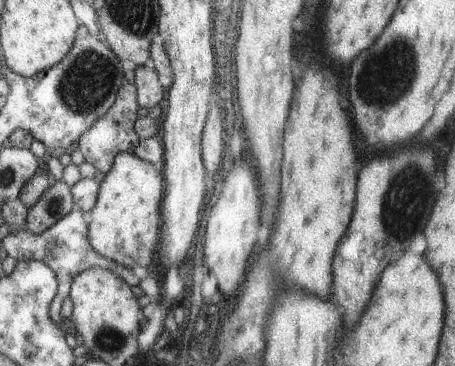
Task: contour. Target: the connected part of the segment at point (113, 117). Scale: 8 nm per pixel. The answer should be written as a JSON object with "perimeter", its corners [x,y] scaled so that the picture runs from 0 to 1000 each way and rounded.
{"perimeter":[[[275,224],[262,246],[251,290],[198,355],[189,358],[180,377],[171,380],[171,407],[185,423],[189,443],[198,443],[211,464],[233,475],[251,454],[255,423],[295,418],[297,404],[305,399],[305,363],[297,350],[299,322],[303,322],[299,306],[310,292],[303,276],[297,227]]]}

